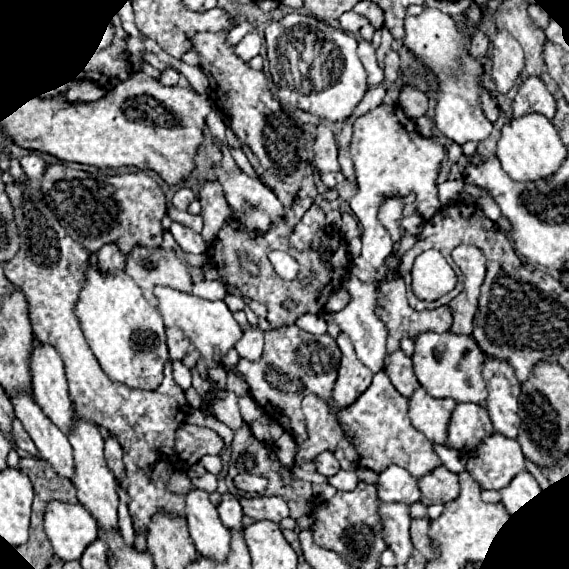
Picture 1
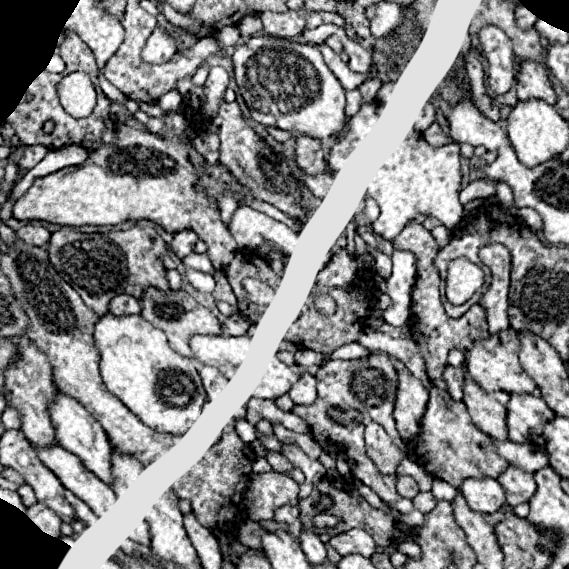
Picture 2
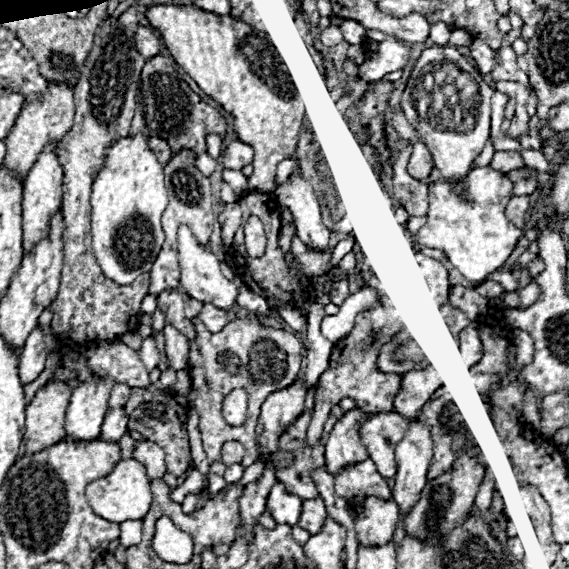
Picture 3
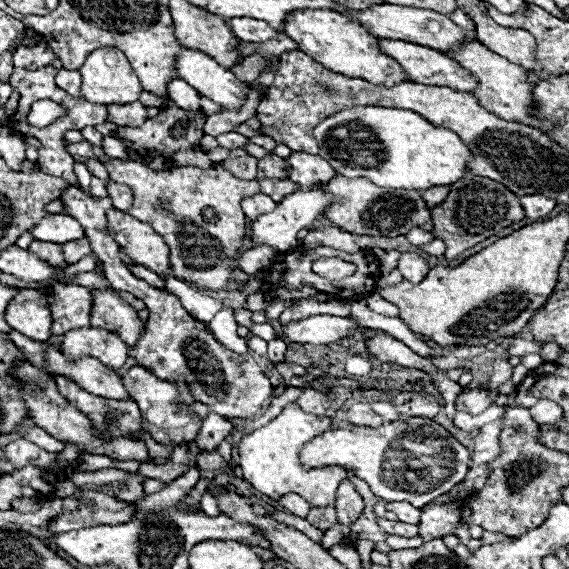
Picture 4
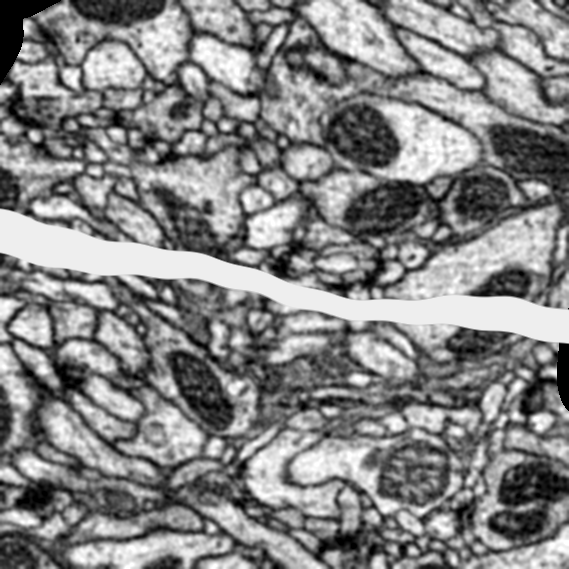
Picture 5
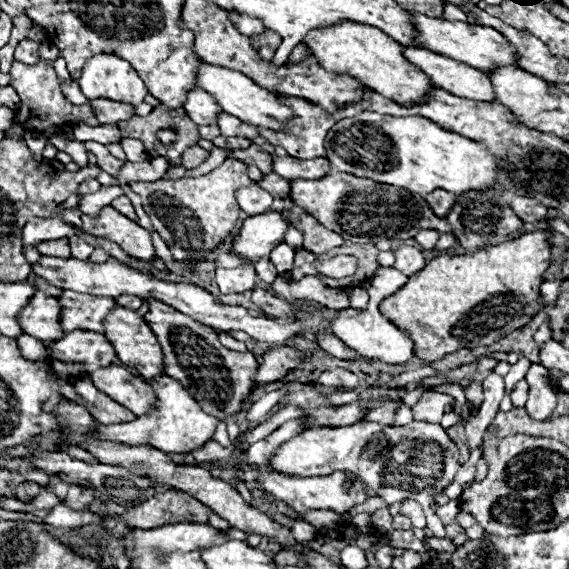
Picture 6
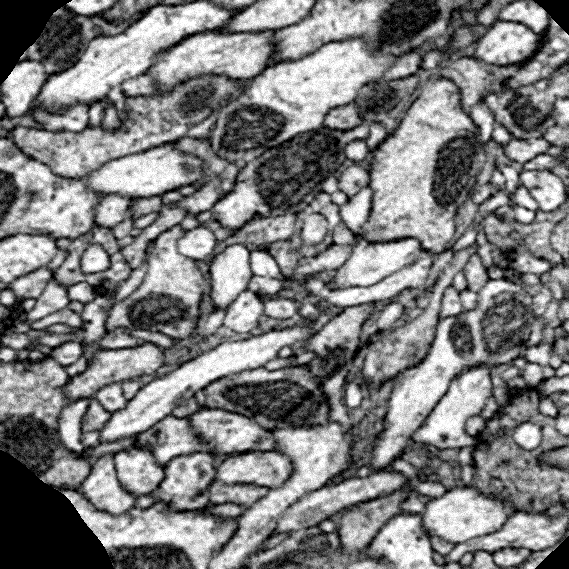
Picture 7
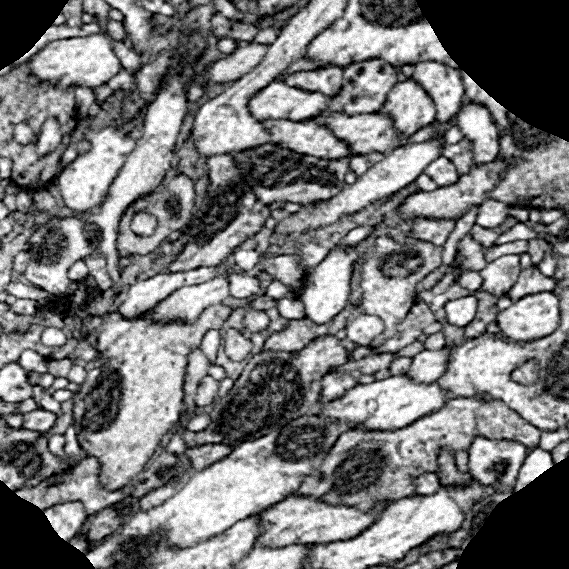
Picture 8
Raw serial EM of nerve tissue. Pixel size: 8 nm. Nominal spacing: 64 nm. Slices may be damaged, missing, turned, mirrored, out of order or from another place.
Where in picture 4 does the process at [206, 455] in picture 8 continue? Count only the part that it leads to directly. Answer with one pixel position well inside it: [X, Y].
[437, 195]

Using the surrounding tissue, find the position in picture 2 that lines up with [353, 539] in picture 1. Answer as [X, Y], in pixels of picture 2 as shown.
[446, 557]

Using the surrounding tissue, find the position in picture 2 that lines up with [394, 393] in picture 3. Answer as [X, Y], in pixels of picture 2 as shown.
[480, 320]

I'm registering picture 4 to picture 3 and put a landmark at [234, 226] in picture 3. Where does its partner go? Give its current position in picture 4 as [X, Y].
[344, 251]

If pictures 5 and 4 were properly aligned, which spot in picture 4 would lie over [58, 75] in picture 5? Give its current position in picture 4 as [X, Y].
[57, 81]

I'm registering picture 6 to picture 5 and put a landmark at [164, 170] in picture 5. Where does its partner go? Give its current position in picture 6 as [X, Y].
[163, 182]

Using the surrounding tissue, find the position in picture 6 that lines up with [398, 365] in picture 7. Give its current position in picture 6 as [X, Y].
[310, 421]

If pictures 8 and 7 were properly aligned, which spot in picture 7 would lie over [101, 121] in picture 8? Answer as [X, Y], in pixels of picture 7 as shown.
[453, 451]

